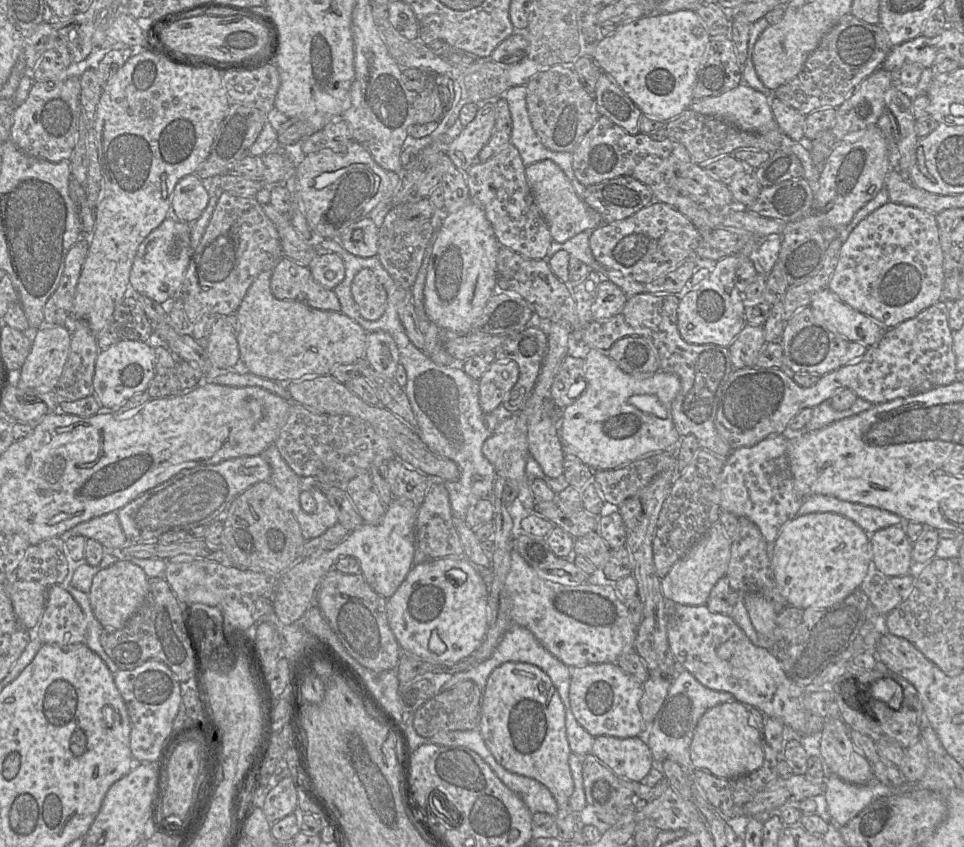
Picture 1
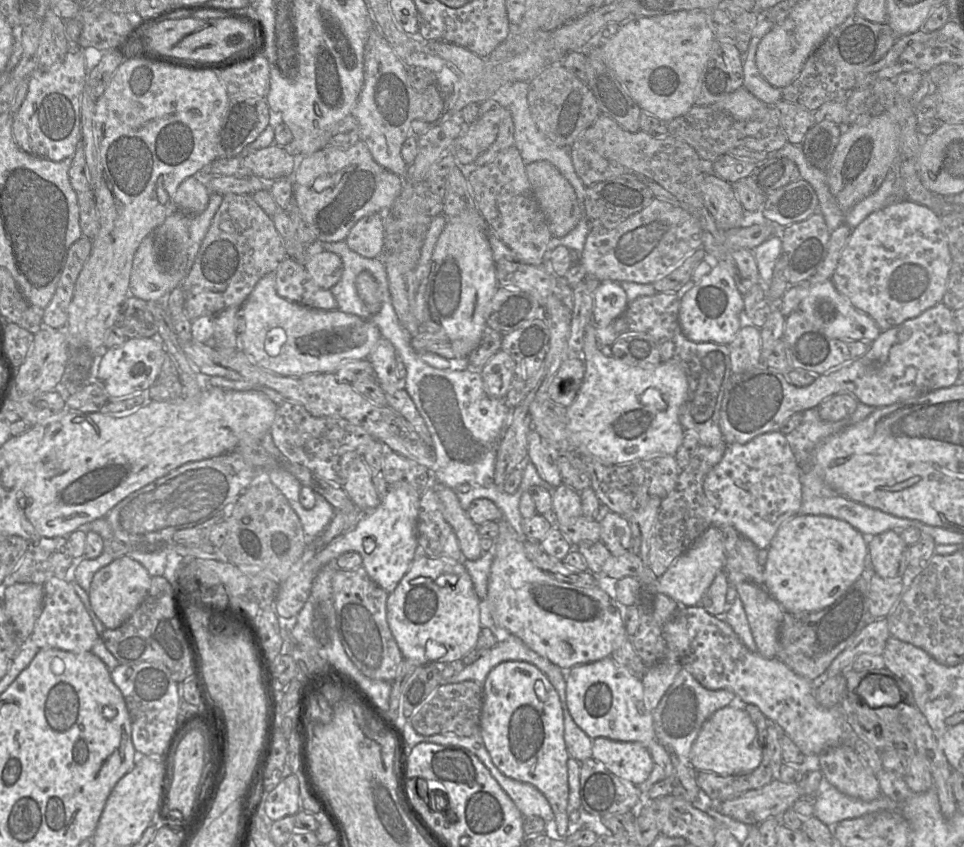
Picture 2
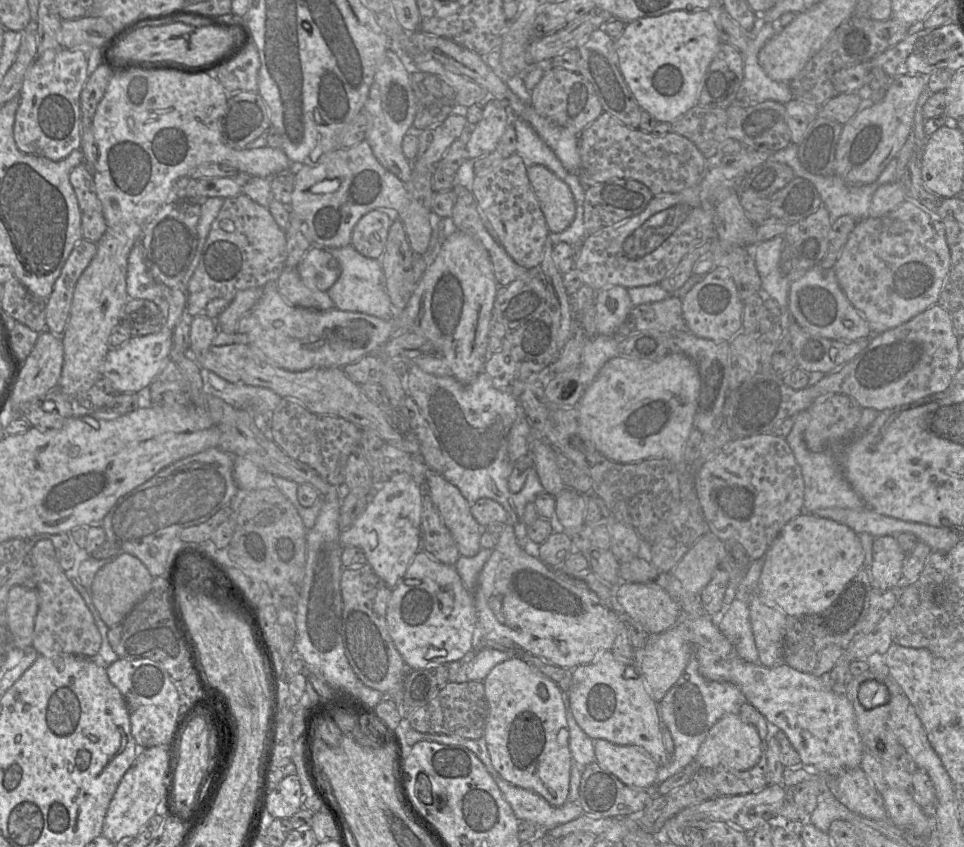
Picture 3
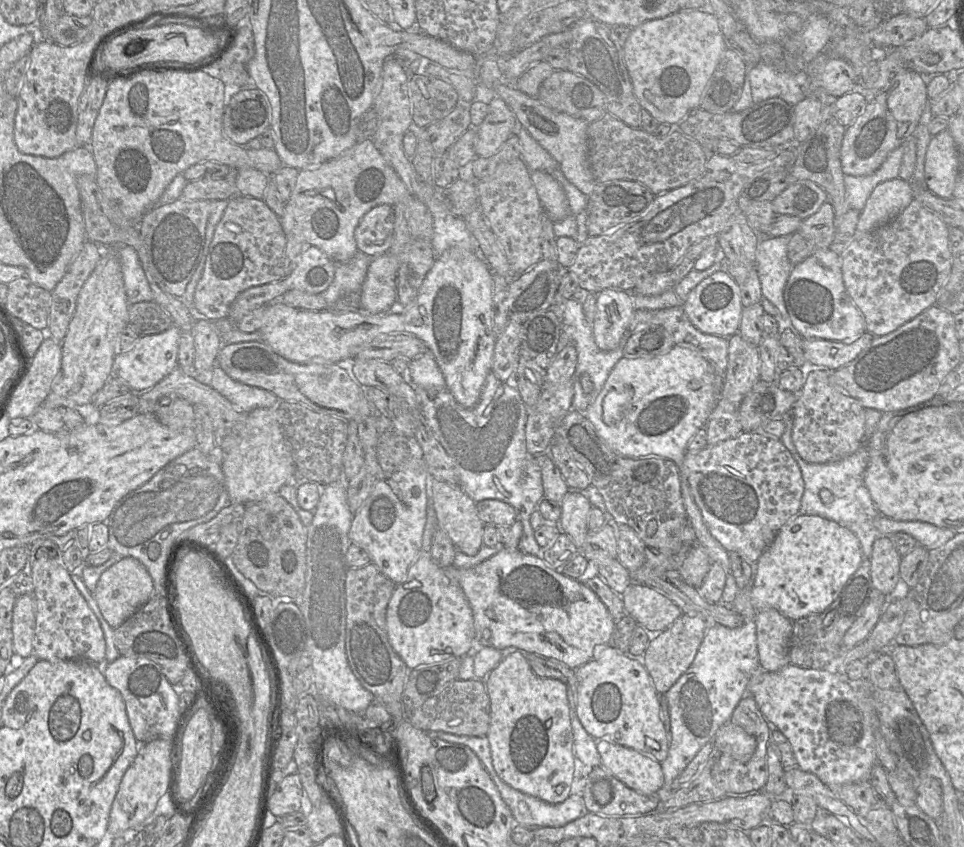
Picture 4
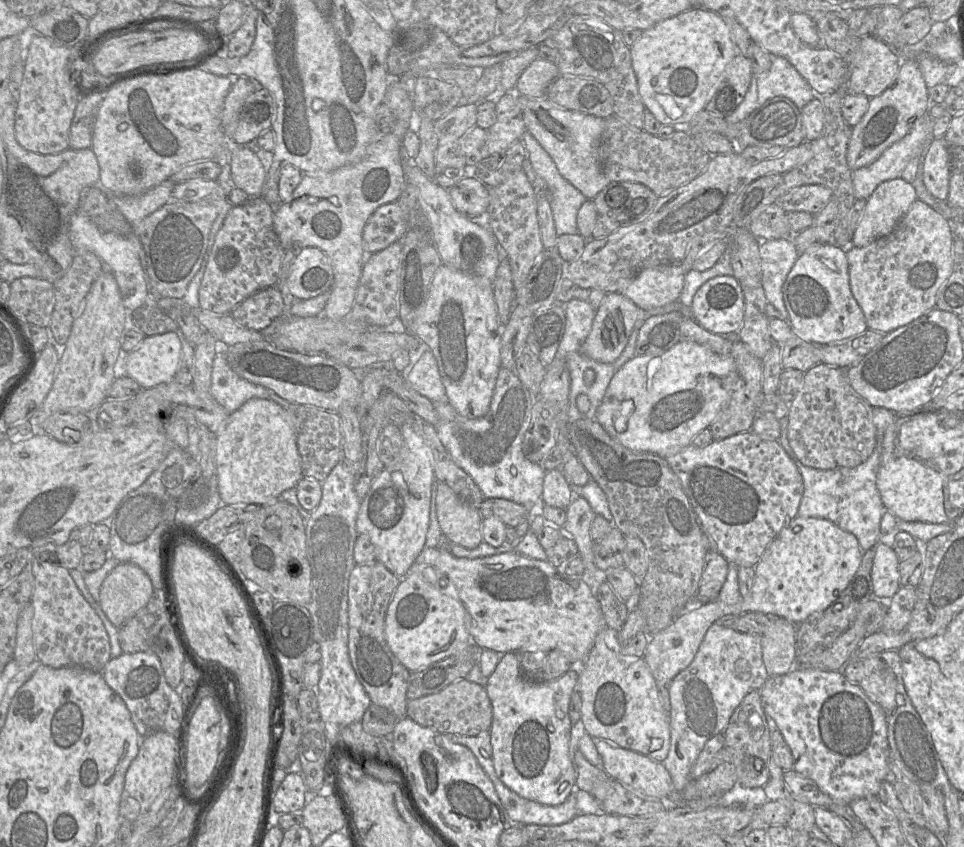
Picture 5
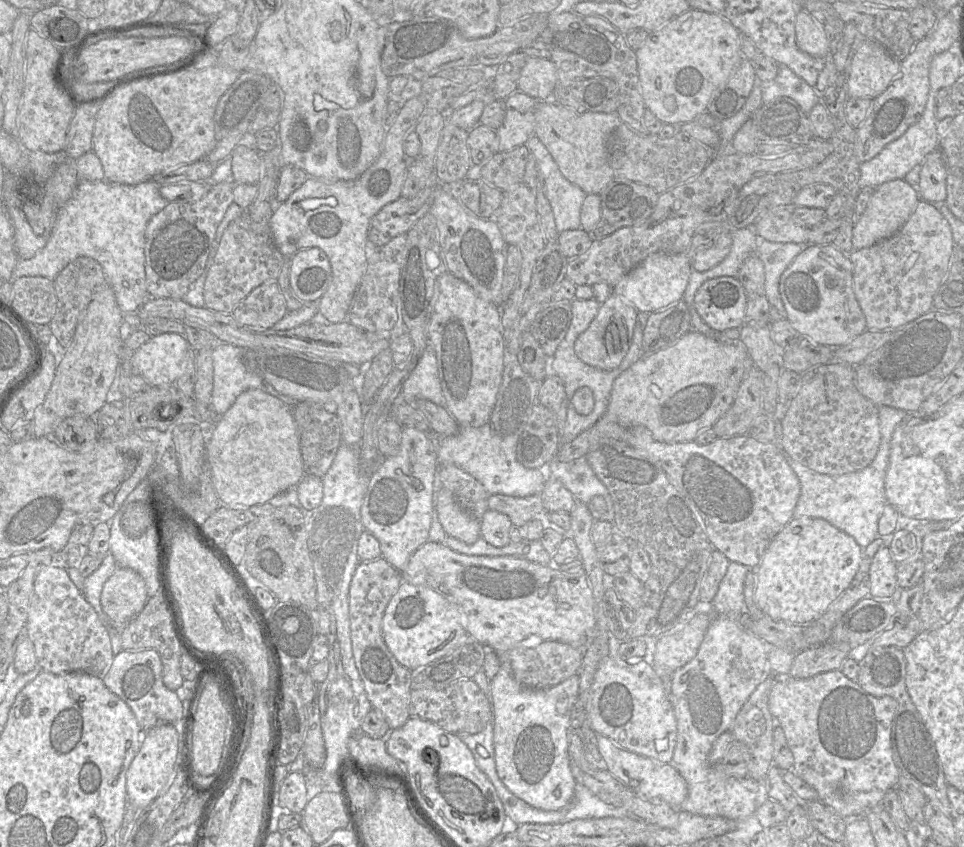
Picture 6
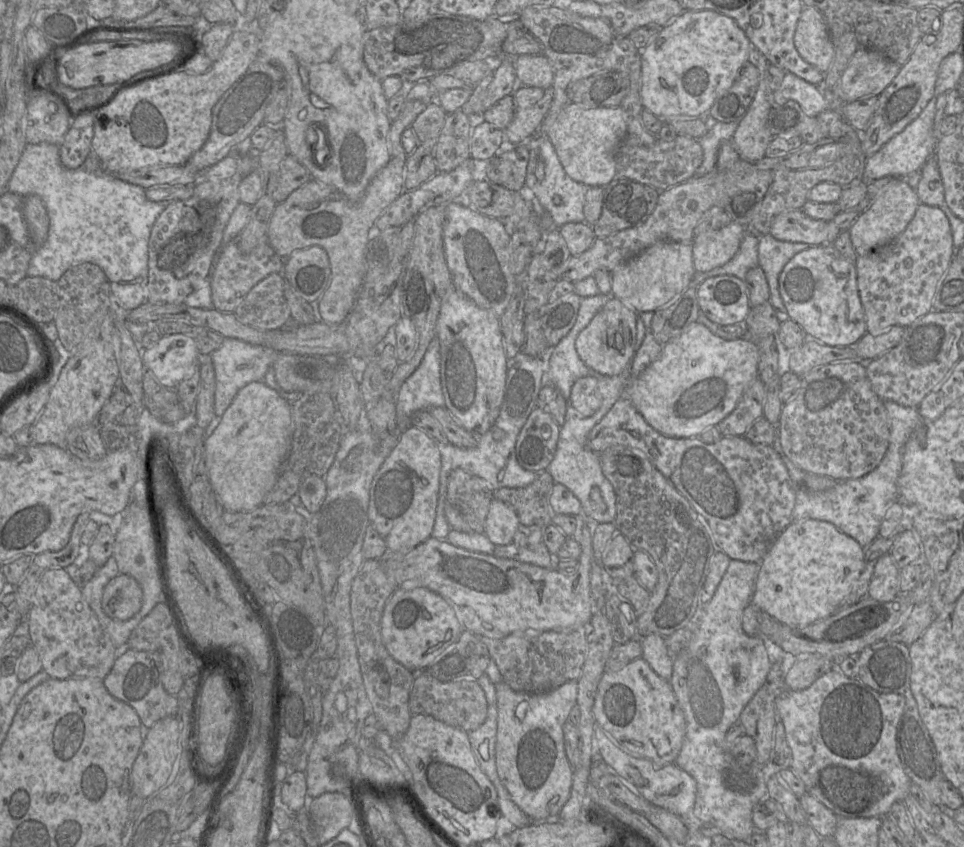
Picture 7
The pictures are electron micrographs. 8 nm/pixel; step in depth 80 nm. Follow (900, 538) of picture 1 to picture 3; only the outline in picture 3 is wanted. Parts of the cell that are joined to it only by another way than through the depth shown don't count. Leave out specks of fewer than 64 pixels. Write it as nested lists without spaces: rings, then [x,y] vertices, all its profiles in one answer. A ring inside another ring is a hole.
[[[896,536],[876,537],[872,546],[871,585],[894,589],[902,577],[904,557],[905,552],[900,548]]]

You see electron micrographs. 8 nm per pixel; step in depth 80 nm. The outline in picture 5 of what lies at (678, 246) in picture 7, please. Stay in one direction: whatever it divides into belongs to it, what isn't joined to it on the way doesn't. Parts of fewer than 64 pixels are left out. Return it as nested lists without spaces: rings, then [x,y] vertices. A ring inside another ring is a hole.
[[[680,264],[648,268],[641,271],[620,293],[641,310],[662,307],[679,301],[686,273]]]

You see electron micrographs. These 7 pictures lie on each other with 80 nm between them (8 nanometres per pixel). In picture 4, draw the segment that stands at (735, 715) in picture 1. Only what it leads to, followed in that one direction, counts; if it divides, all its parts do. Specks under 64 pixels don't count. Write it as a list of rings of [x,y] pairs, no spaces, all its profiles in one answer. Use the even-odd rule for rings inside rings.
[[[725,723],[713,737],[716,753],[727,754],[740,762],[747,762],[754,754],[757,742],[742,727]]]

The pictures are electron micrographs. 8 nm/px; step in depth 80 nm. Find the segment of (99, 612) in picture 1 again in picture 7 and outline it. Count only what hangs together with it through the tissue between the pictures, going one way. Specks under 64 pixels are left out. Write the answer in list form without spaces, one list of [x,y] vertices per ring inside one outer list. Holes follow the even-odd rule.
[[[119,573],[103,590],[103,611],[114,620],[129,620],[140,611],[142,604],[142,587],[130,575]]]

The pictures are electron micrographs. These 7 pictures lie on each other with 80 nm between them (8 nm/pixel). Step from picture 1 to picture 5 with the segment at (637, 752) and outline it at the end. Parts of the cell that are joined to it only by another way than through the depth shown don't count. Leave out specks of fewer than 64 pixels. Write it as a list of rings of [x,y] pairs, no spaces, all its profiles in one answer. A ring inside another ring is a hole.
[[[593,739],[604,771],[628,789],[652,798],[668,798],[675,792],[671,776],[663,763],[606,740]]]

